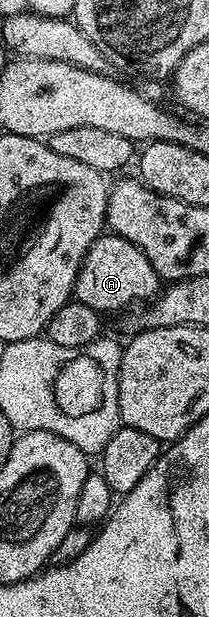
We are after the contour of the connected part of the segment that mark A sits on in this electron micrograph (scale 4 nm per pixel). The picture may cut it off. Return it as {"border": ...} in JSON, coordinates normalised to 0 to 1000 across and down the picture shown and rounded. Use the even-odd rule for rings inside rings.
{"border":[[[498,376],[435,397],[407,421],[378,436],[349,472],[354,488],[421,494],[488,512],[550,509],[565,502],[608,502],[622,496],[660,498],[746,481],[770,470],[761,442],[713,425],[713,415],[574,379]]]}

